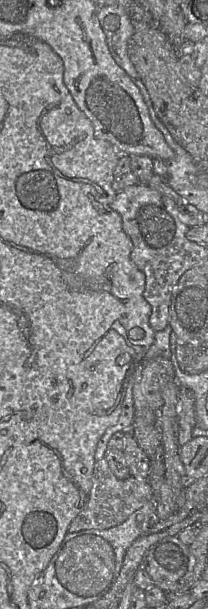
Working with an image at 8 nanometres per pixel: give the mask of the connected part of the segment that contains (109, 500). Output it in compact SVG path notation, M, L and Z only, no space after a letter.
M103 457L94 464L92 486L87 504L72 520L68 532L74 533L88 529L105 530L118 526L152 498L153 490L147 480L138 480L133 476L124 480L116 478Z

